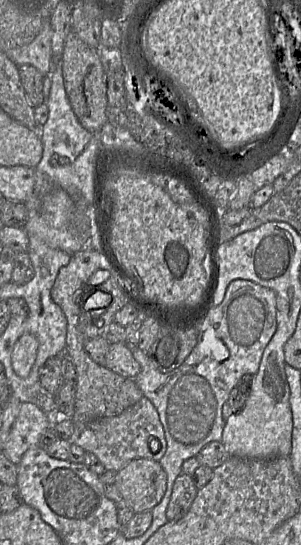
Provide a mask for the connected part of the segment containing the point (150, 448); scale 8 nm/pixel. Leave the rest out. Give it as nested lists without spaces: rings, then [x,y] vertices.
[[[144,396],[119,415],[101,417],[90,421],[83,427],[75,425],[74,434],[69,441],[71,444],[83,448],[85,452],[93,453],[106,470],[116,472],[137,458],[159,462],[167,448],[165,433],[158,412],[151,401]]]

